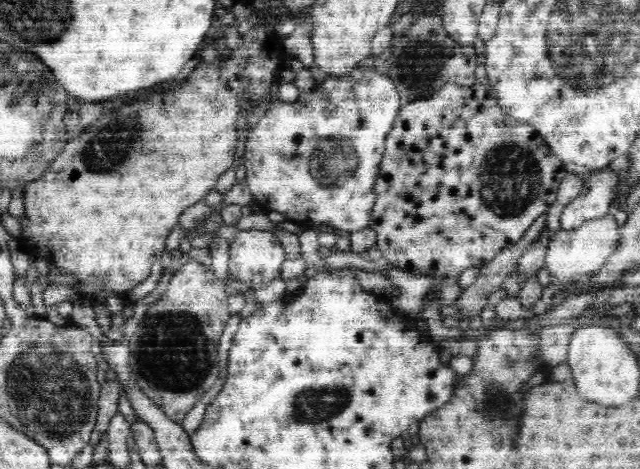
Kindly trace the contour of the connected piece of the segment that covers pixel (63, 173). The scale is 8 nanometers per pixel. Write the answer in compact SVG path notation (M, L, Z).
M253 31L253 33L247 33L243 35L243 45L237 50L233 50L229 55L229 61L220 63L219 57L213 63L200 62L193 69L193 73L185 79L185 83L181 83L177 89L171 91L171 99L169 99L169 93L159 93L159 95L149 95L147 99L143 101L137 101L137 103L131 103L131 105L123 105L123 107L117 107L113 109L111 113L99 117L95 123L89 124L89 127L85 127L83 132L78 133L74 137L71 137L67 144L65 144L64 150L60 153L59 157L56 157L49 169L41 175L41 177L35 179L35 181L28 182L24 185L23 189L23 203L24 214L19 217L21 228L23 228L23 235L25 239L16 239L19 243L19 247L23 253L32 258L43 258L47 260L47 263L51 268L64 269L64 273L71 274L77 283L85 283L93 288L99 288L101 290L109 291L129 291L133 287L137 287L141 281L145 281L151 273L151 267L161 260L163 251L165 250L165 239L169 237L169 233L173 231L175 225L179 223L180 215L191 205L205 201L207 194L215 188L219 177L233 169L233 161L235 161L235 153L237 153L237 136L235 134L237 123L237 117L241 115L239 108L259 105L262 97L269 91L269 87L273 85L277 79L277 73L283 64L279 61L279 57L274 55L270 51L270 42L267 45L263 44L265 37L261 31Z

